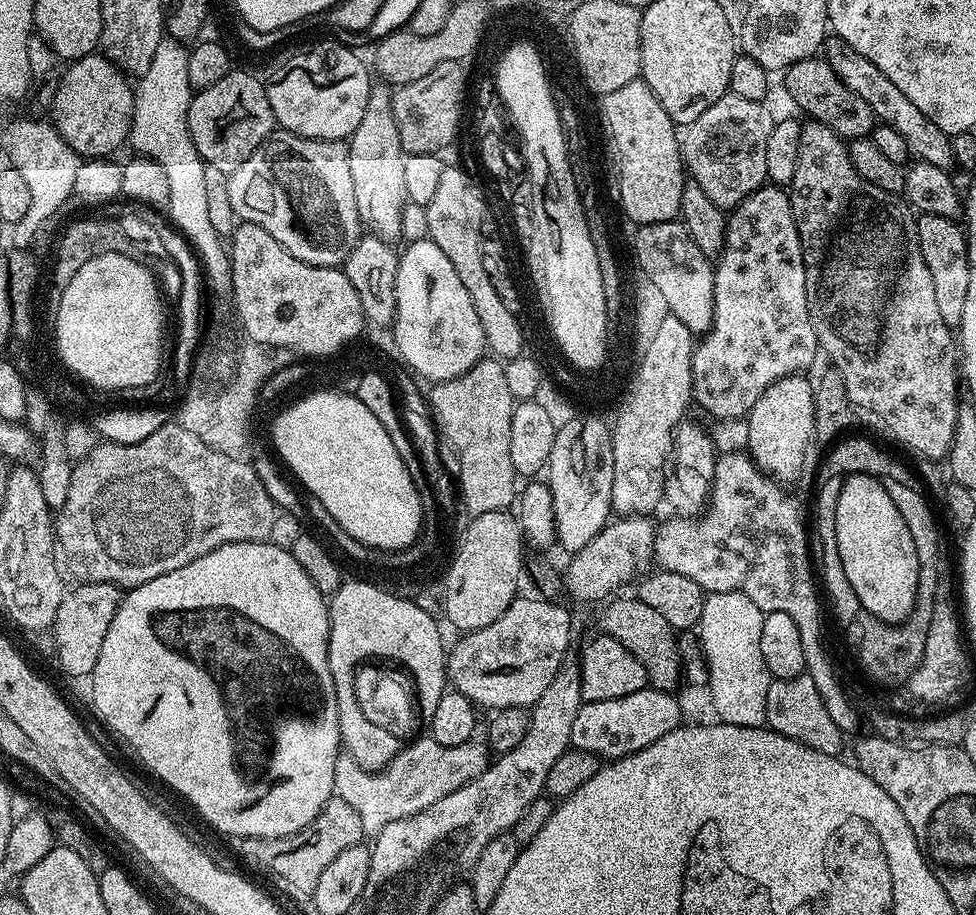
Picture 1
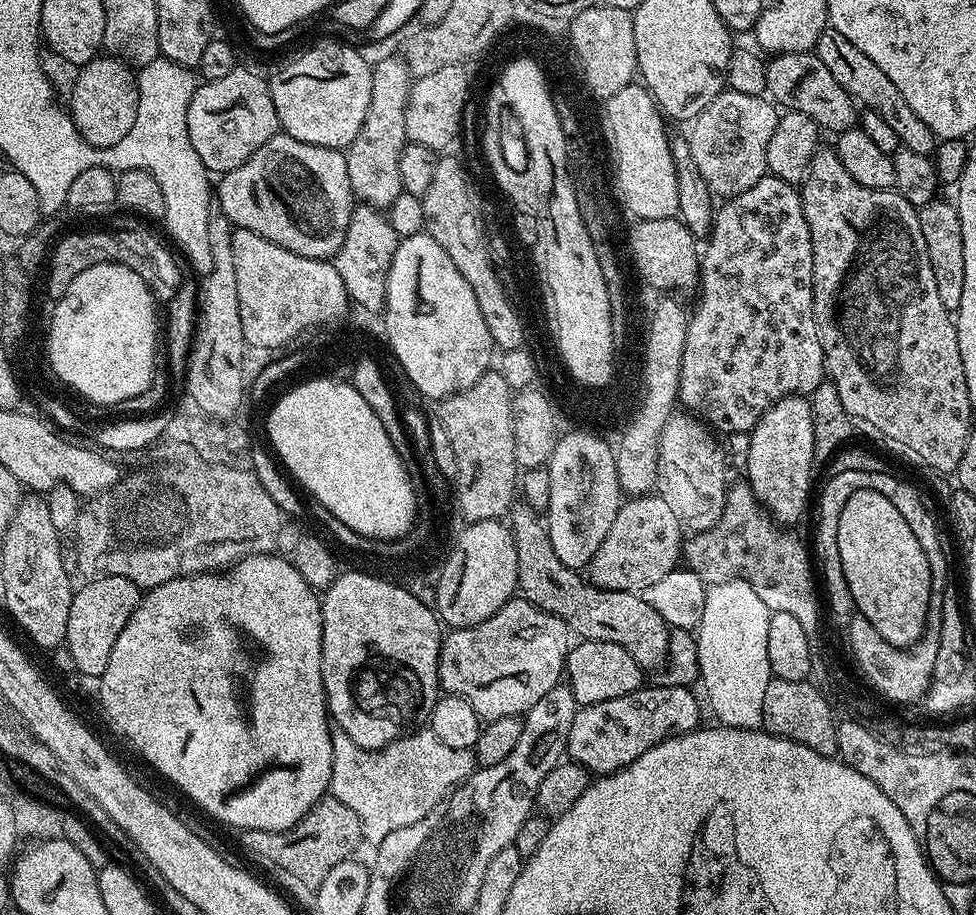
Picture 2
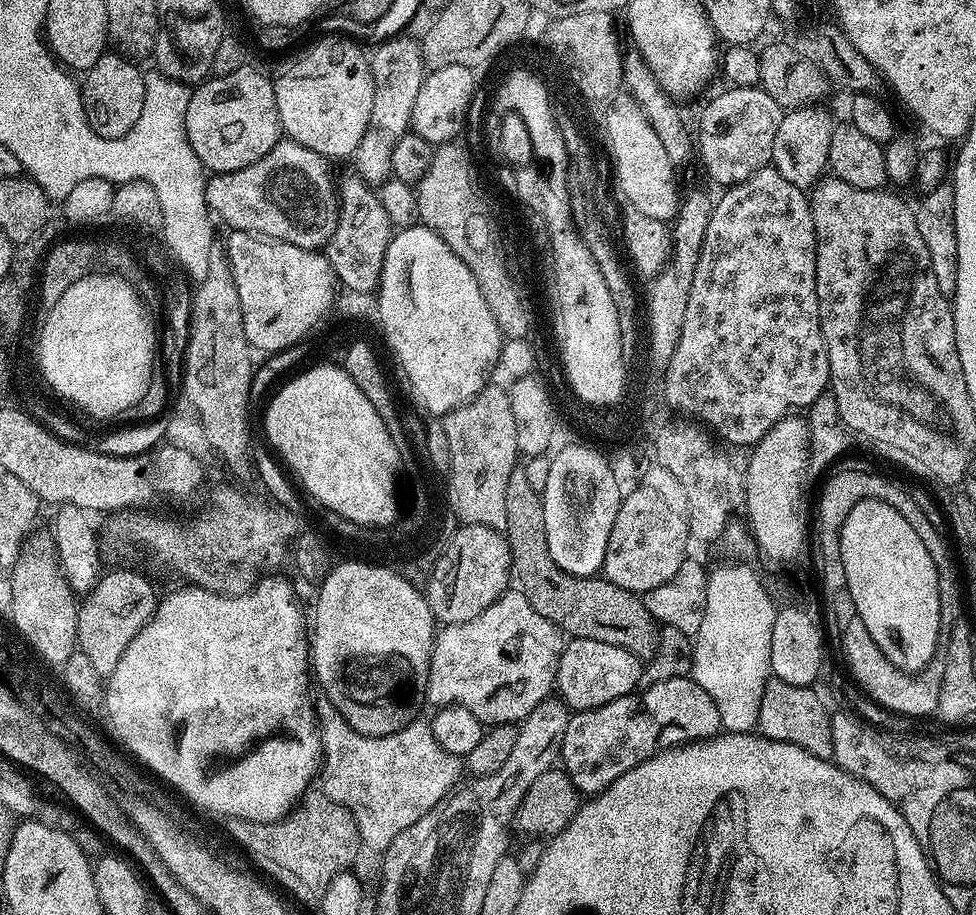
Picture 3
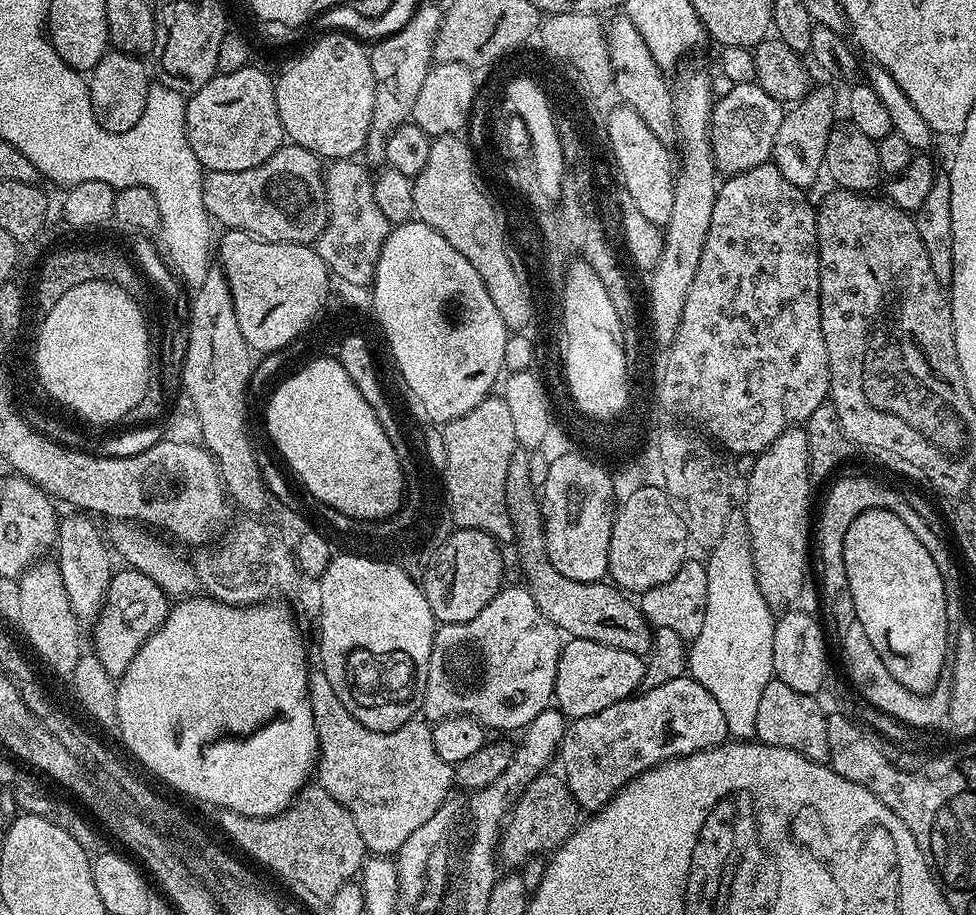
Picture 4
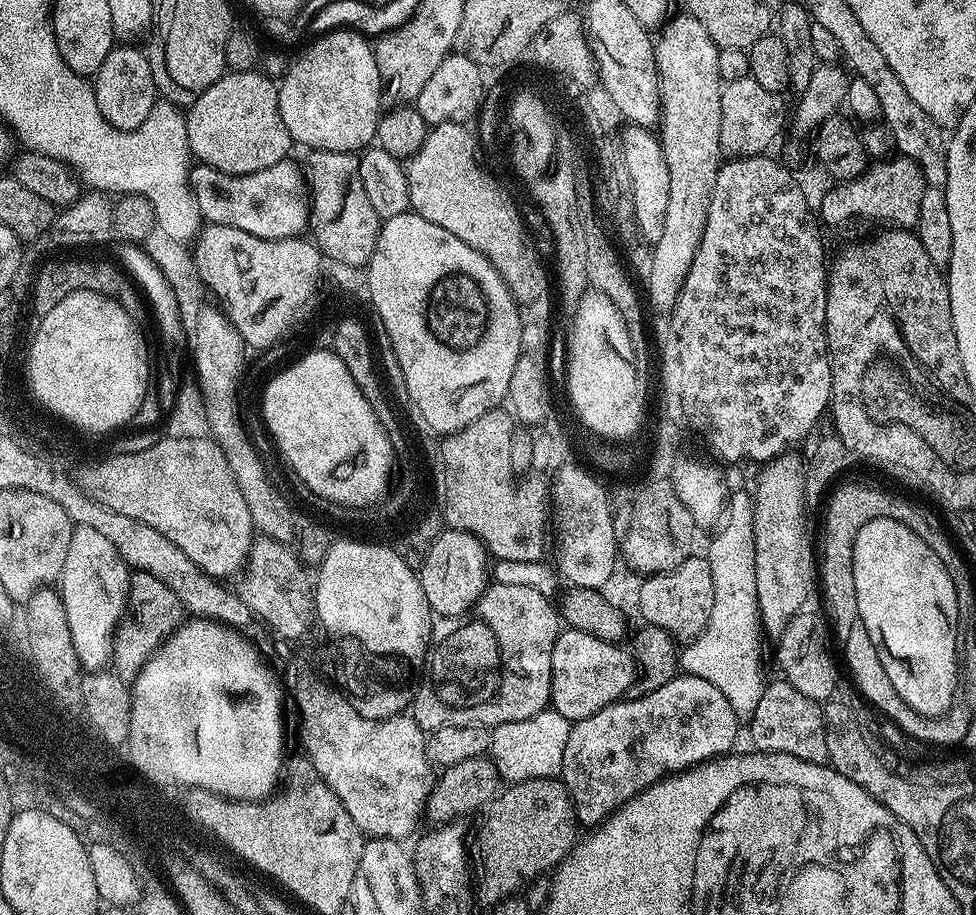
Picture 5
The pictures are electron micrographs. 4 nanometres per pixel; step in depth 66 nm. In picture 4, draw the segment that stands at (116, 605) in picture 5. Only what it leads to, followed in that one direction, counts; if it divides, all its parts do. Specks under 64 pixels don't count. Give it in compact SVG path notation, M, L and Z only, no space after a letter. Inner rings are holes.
M72 514L59 521L56 530L56 546L54 556L57 556L58 567L61 572L62 582L66 586L66 594L69 595L70 606L81 621L91 621L100 615L104 604L104 598L108 595L108 587L114 575L109 545L105 537L100 537L96 529L97 521L88 514Z

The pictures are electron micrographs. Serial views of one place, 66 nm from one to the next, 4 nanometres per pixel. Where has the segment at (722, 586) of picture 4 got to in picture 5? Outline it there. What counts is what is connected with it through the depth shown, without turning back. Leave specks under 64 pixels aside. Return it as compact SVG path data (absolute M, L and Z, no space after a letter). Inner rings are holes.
M747 491L728 497L726 515L719 525L720 533L712 540L706 551L710 562L710 578L714 578L714 610L710 610L710 622L706 630L679 653L679 667L687 675L706 678L730 702L730 710L741 721L751 721L758 701L762 699L766 677L764 677L764 652L760 649L760 611L758 610L758 586L754 582L754 510L752 498Z

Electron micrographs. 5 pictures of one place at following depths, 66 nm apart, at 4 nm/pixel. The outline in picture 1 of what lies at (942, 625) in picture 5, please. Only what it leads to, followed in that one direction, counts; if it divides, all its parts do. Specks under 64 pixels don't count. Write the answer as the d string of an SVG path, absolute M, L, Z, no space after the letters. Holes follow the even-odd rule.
M866 473L843 477L834 529L846 582L853 586L861 609L887 624L905 623L915 609L920 566L909 527L886 492L883 479Z

